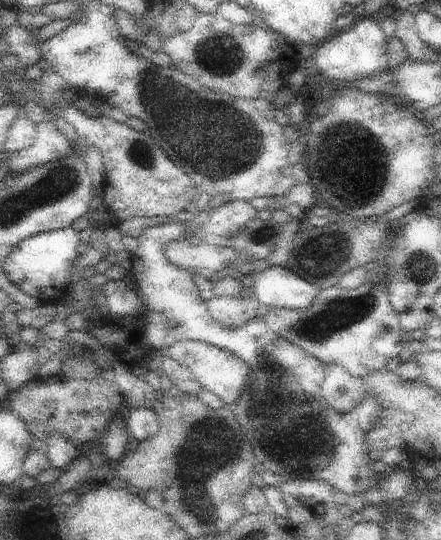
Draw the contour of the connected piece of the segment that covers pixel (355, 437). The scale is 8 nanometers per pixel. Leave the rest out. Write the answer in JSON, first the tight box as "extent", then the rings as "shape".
{"extent":[130,221,382,494],"shape":[[[175,221],[160,224],[158,227],[148,227],[137,238],[137,249],[132,253],[130,275],[134,281],[133,286],[138,289],[137,293],[148,311],[160,312],[166,317],[167,333],[163,349],[167,350],[181,340],[204,341],[238,355],[250,367],[246,389],[234,407],[234,415],[236,415],[246,439],[252,445],[256,461],[260,461],[272,473],[284,477],[285,480],[326,480],[344,494],[364,494],[369,489],[376,487],[380,474],[376,473],[375,461],[370,458],[367,436],[370,429],[382,419],[380,399],[369,395],[359,409],[350,411],[350,413],[338,413],[322,397],[321,388],[326,380],[327,367],[320,359],[312,357],[298,345],[274,334],[274,331],[271,331],[270,327],[266,325],[264,318],[256,317],[248,321],[245,327],[224,328],[220,325],[210,315],[206,306],[207,301],[200,297],[194,276],[186,269],[171,263],[164,251],[170,241],[183,240],[188,227],[194,226],[190,222]]]}

